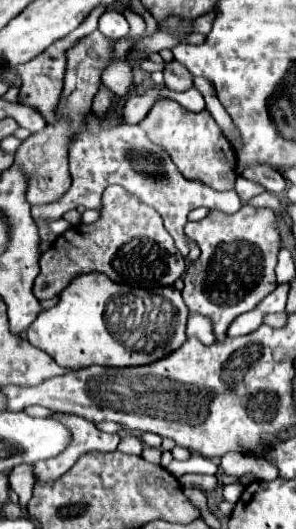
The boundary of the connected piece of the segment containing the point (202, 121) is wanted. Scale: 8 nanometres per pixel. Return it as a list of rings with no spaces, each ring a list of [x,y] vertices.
[[[157,100],[149,114],[139,124],[149,140],[161,146],[187,180],[197,180],[213,190],[233,190],[237,180],[237,154],[231,150],[229,140],[213,120],[209,110],[189,112],[173,100]]]

